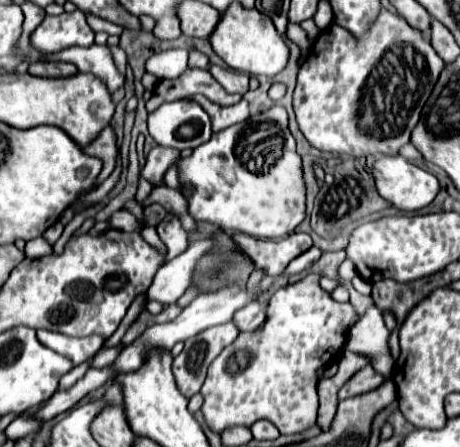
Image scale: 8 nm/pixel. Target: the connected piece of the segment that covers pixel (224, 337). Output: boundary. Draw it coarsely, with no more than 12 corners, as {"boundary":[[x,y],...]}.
{"boundary":[[229,321],[185,341],[173,361],[179,391],[201,391],[209,363],[237,339]]}

